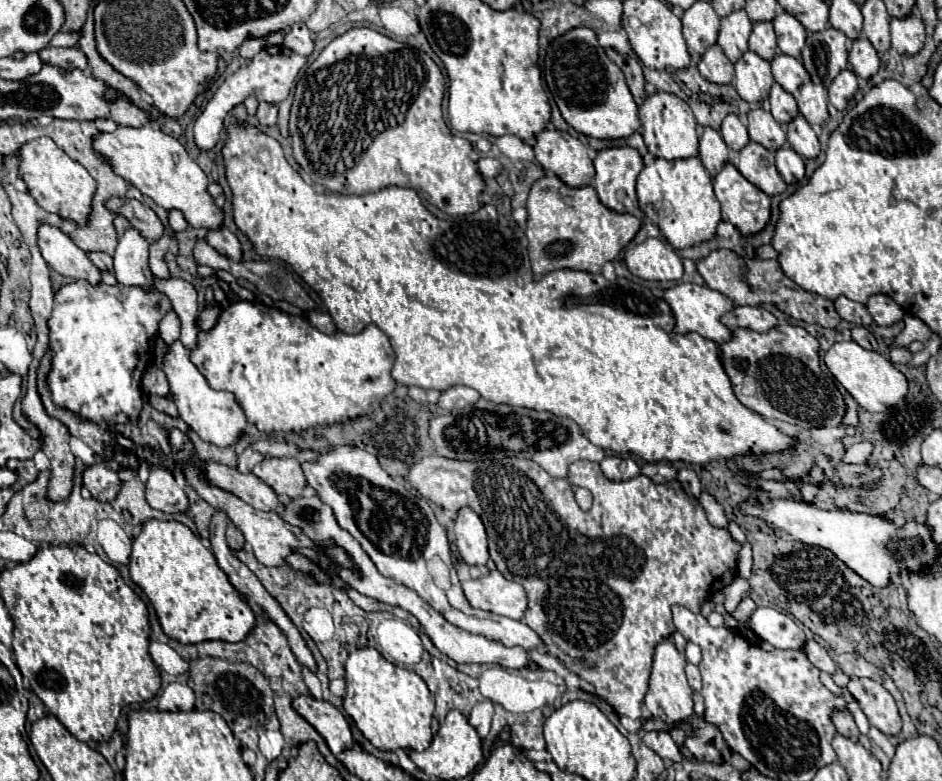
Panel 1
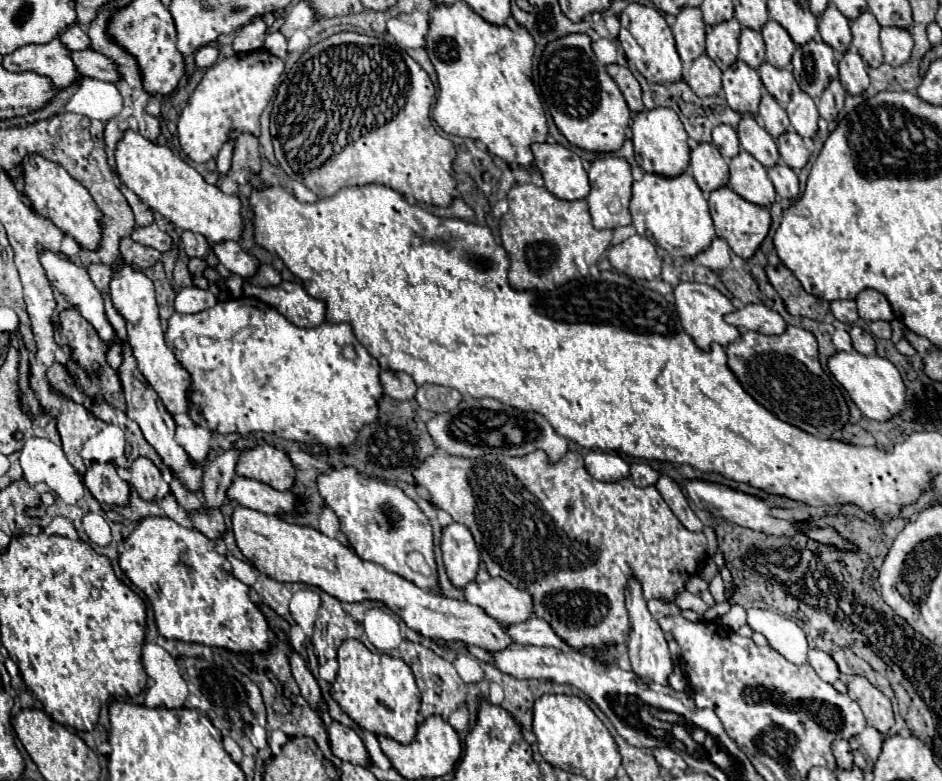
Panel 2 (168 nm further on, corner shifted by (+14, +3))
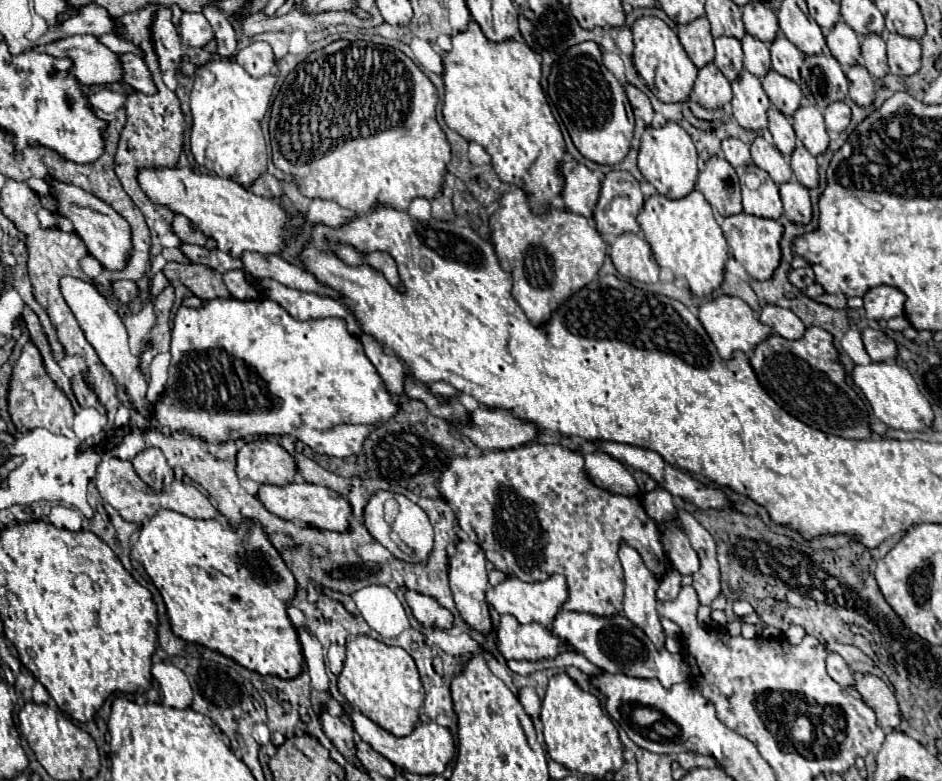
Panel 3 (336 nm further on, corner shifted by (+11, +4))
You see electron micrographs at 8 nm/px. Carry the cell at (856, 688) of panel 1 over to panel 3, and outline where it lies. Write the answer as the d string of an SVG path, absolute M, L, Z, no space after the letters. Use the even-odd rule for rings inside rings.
M865 674L857 680L857 692L863 702L877 714L877 724L881 728L897 728L901 722L901 712L897 706L895 692L877 676Z

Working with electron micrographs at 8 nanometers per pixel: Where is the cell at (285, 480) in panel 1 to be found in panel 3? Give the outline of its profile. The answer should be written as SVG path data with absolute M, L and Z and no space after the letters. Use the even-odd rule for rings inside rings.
M257 438L241 444L237 452L237 476L259 484L287 486L297 472L293 456L277 442Z

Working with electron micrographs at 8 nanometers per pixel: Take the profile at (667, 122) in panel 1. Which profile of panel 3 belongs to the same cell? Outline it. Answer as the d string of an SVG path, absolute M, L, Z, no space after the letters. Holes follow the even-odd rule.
M667 122L661 128L647 128L643 132L641 148L639 148L639 170L641 170L643 178L647 182L651 182L661 196L665 196L669 200L685 198L695 188L697 176L699 176L697 150L695 150L691 138L687 136L687 132L683 132L683 128L679 128L679 124Z

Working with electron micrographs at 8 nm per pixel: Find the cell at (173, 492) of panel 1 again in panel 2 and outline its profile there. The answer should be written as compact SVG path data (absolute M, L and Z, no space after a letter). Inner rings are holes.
M138 457L132 463L132 467L130 467L130 483L134 485L134 489L138 491L138 495L144 501L160 503L170 493L170 485L162 479L162 473L146 457Z

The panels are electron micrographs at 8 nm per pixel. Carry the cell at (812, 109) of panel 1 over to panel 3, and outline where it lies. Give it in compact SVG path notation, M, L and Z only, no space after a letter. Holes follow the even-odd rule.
M801 106L799 112L795 112L793 116L793 128L797 138L813 156L819 156L827 150L829 136L827 136L823 114L819 112L819 108Z

